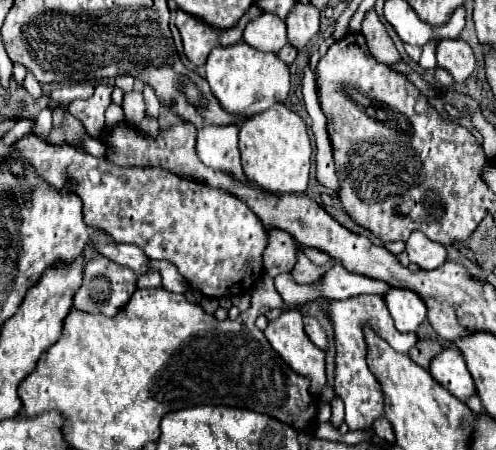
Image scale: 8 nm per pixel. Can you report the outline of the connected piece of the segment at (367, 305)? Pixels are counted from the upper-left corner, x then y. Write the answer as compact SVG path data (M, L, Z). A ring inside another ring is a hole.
M355 296L349 300L319 300L319 302L329 312L329 318L333 322L333 330L335 330L335 348L337 348L335 392L345 402L345 422L347 422L349 430L367 428L373 424L375 418L383 416L383 392L365 362L367 348L365 348L365 340L363 340L363 326L369 324L397 352L409 352L415 346L417 336L397 332L381 296Z

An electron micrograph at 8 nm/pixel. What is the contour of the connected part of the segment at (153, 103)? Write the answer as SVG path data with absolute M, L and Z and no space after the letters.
M145 86L143 96L145 96L145 104L147 104L147 114L149 114L149 118L157 118L161 104L159 104L159 100L157 100L157 96L155 96L155 92L153 92L153 88Z

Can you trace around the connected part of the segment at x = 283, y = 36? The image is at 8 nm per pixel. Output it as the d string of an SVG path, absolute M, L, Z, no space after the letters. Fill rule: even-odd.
M263 12L245 26L243 40L255 50L277 54L287 44L287 28L279 16Z

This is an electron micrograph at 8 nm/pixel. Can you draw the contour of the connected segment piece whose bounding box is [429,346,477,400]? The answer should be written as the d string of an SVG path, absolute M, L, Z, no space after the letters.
M453 346L441 350L429 362L429 372L441 386L445 386L459 400L467 400L471 394L477 392L461 352Z

